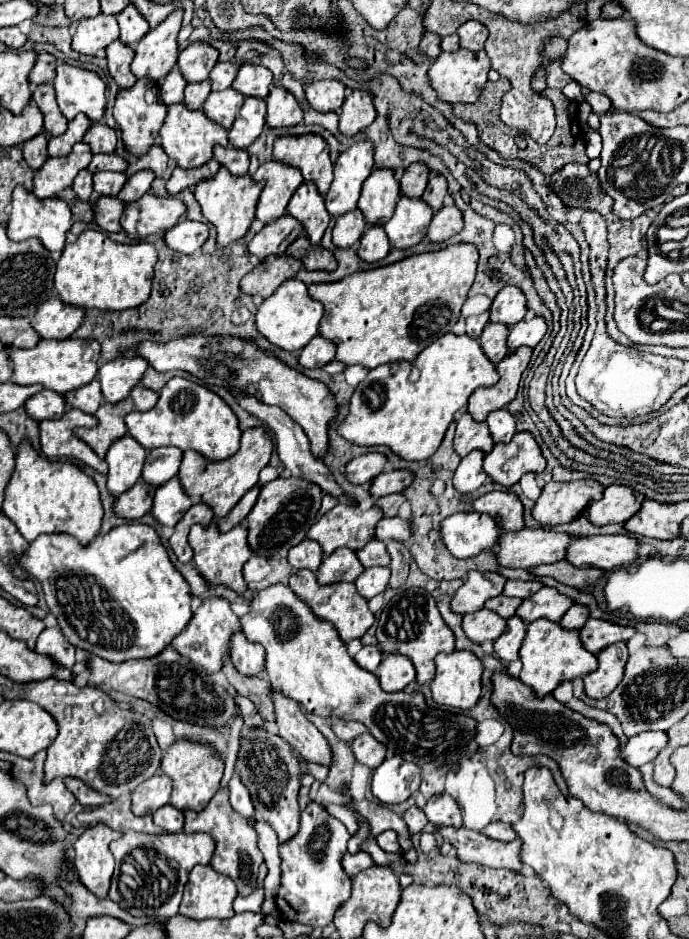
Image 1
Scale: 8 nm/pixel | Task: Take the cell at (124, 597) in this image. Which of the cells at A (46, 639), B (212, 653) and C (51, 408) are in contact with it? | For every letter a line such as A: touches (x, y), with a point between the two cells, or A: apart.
A: touches (65, 637)
B: touches (183, 629)
C: apart

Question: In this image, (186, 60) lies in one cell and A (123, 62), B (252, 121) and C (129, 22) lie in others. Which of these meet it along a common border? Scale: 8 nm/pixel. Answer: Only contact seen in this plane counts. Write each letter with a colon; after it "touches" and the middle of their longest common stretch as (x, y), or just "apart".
A: apart
B: apart
C: apart

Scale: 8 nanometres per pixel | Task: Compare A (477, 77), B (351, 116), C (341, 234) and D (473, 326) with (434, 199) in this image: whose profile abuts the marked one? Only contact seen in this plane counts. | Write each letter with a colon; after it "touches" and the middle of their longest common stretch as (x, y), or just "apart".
A: apart
B: apart
C: apart
D: apart

